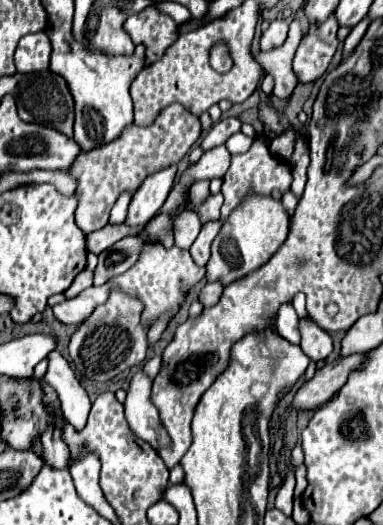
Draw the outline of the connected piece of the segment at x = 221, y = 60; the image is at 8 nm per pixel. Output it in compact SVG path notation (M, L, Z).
M216 43L210 49L210 65L212 69L216 69L218 73L226 73L232 67L232 57L228 53L228 47L224 43Z

